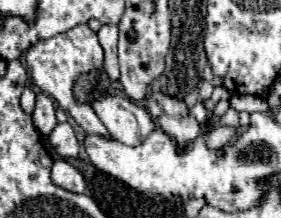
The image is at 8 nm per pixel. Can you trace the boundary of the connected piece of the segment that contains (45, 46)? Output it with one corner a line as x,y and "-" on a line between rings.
76,25
74,29
64,31
60,35
54,35
52,39
38,41
36,45
32,45
26,51
26,65
28,65
28,71
32,75
34,85
38,85
40,91
44,91
50,97
54,97
58,101
58,105
64,111
68,111
86,133
96,133
96,135
108,139
108,131
102,125
102,121
98,119
98,115
94,113
94,109
90,105
76,103
74,95
72,95
72,87
74,87
76,79
80,75
84,75
84,73
98,71
102,67
102,61
104,61
102,47
98,43
96,33
88,25

